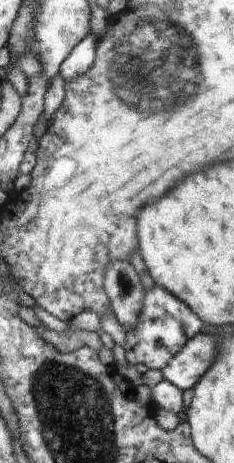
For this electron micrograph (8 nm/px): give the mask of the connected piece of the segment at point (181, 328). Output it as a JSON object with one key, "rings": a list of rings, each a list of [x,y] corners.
{"rings":[[[161,286],[146,287],[143,294],[143,310],[139,314],[139,322],[133,330],[129,330],[127,338],[125,338],[125,358],[127,363],[131,365],[143,364],[150,369],[163,370],[165,364],[169,364],[169,360],[173,356],[177,356],[177,352],[181,352],[181,348],[189,342],[189,338],[193,338],[203,326],[203,322],[195,316],[195,313],[172,292],[167,292]]]}

